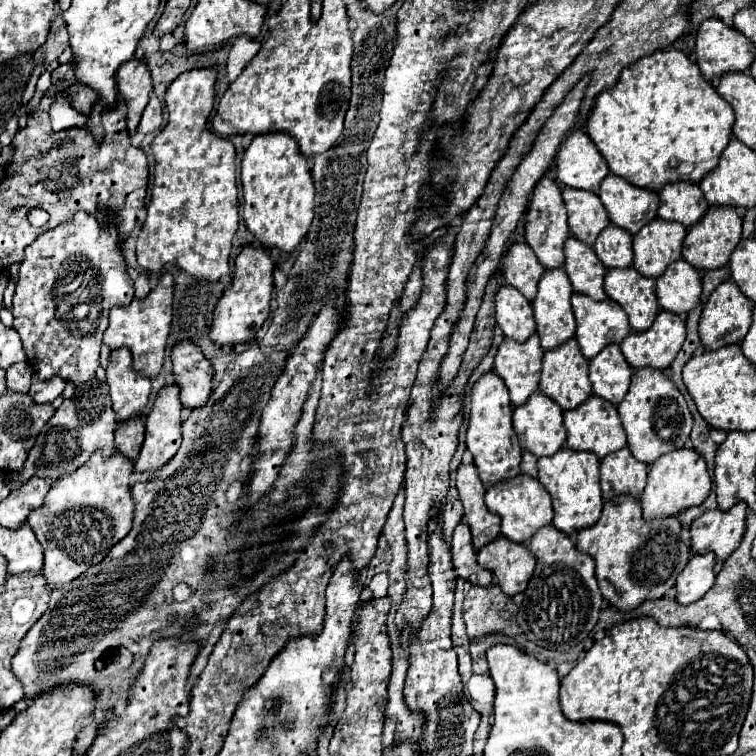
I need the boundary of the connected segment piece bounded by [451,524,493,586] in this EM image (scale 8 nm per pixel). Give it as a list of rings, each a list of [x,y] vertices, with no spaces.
[[[459,524],[453,532],[451,554],[453,554],[453,568],[459,578],[463,578],[475,586],[491,586],[493,574],[477,564],[475,550],[471,544],[471,532],[465,524]]]

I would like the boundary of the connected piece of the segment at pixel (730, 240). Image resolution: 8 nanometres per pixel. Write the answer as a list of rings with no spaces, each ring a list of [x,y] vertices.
[[[709,208],[703,220],[687,232],[683,244],[683,260],[697,266],[697,270],[717,270],[729,264],[733,250],[741,240],[741,216],[735,208]]]

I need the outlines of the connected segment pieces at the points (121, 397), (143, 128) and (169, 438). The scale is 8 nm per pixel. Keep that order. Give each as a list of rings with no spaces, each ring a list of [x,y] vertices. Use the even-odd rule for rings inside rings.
[[[111,350],[107,364],[107,384],[111,388],[113,410],[117,412],[119,422],[139,414],[147,406],[151,382],[133,370],[133,358],[129,350]]]
[[[151,94],[151,100],[149,100],[149,104],[147,104],[147,108],[145,108],[143,116],[141,116],[141,122],[139,122],[139,132],[141,134],[155,132],[155,130],[159,130],[161,122],[163,122],[161,102],[159,102],[159,98],[155,94]]]
[[[175,382],[171,384],[165,384],[161,390],[159,390],[159,396],[145,420],[145,442],[143,442],[143,448],[141,448],[141,454],[135,462],[135,472],[153,472],[153,470],[159,470],[163,464],[167,464],[179,450],[181,446],[181,400],[179,400],[179,386]]]

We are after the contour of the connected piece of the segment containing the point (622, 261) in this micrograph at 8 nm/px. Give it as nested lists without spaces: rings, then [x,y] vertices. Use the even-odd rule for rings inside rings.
[[[607,226],[593,246],[607,268],[629,268],[633,264],[633,236],[617,226]]]

